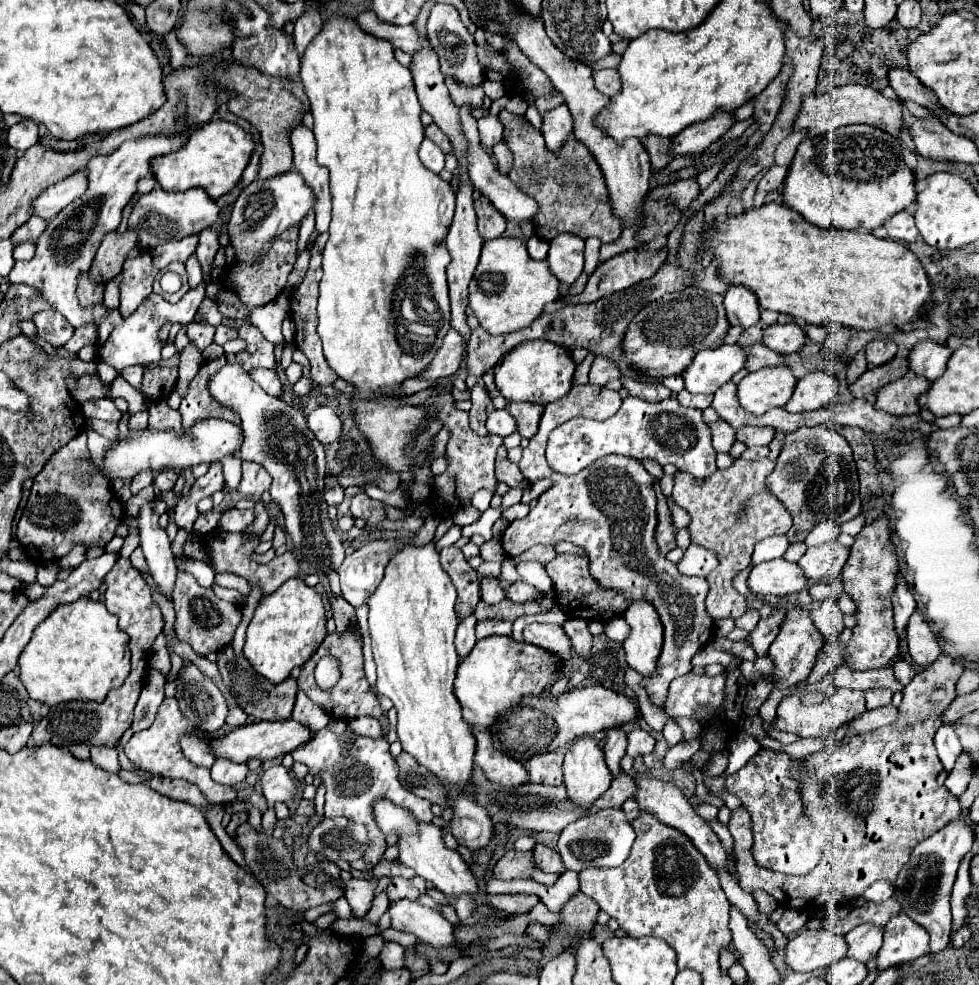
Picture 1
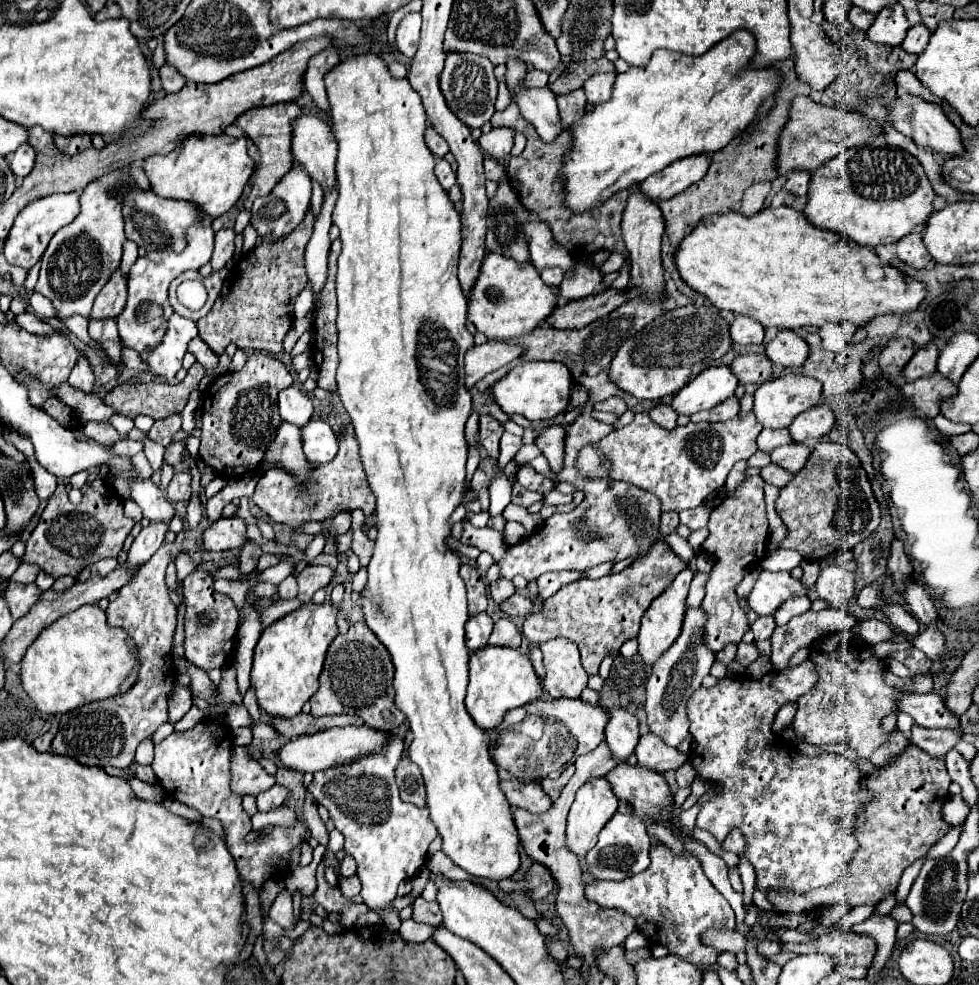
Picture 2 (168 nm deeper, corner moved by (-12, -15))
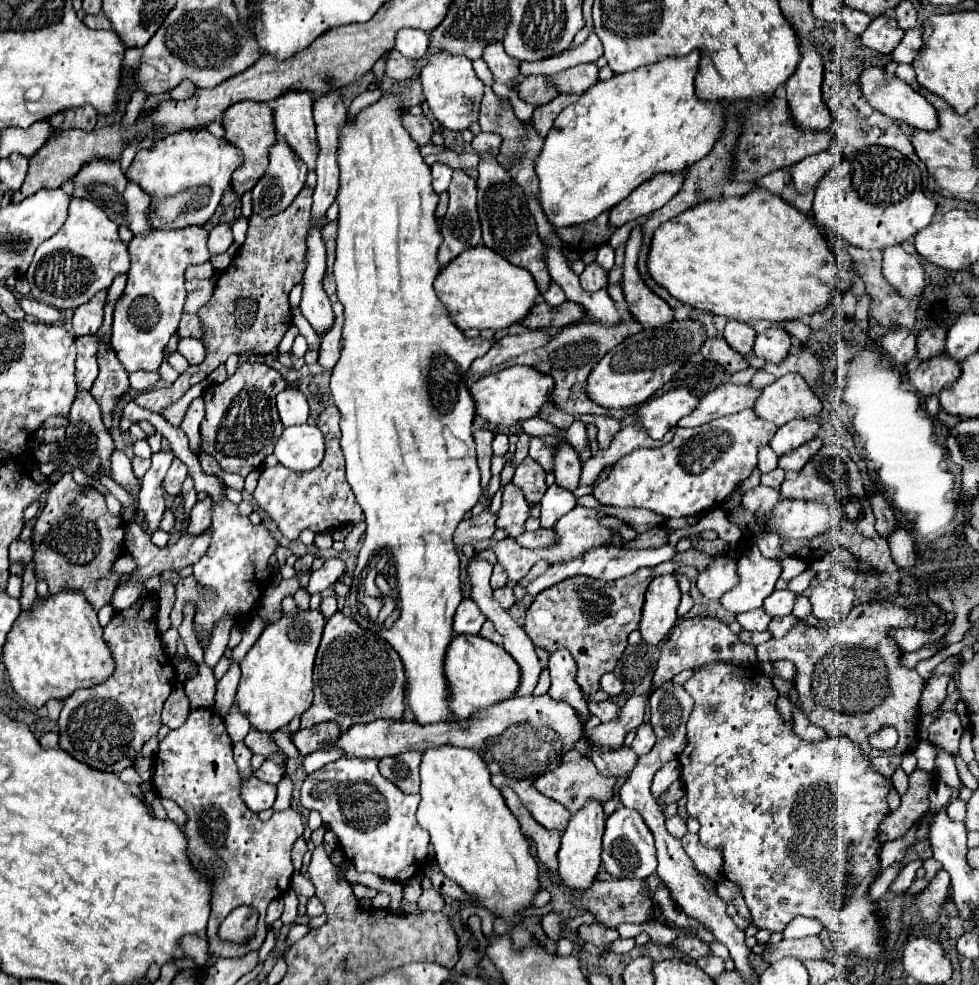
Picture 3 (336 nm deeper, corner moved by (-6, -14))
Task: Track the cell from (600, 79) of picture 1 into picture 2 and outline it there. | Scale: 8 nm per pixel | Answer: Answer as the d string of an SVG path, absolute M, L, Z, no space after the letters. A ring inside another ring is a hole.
M599 73L599 75L589 77L585 81L585 85L583 85L589 103L601 105L601 103L609 101L611 99L611 91L613 91L615 77L617 77L617 73Z

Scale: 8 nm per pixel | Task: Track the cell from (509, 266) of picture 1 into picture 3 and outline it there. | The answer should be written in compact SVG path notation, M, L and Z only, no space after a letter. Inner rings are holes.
M479 244L461 252L447 266L443 266L435 280L435 292L449 312L449 318L457 328L493 328L505 330L525 318L537 296L537 286L527 270L521 270L487 246Z

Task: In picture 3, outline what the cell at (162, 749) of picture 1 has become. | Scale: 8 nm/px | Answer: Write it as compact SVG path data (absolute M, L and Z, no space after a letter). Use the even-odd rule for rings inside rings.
M203 708L191 710L187 722L181 728L171 730L159 742L153 786L161 796L175 800L187 814L187 822L181 830L189 842L189 860L195 866L203 862L207 868L215 858L223 862L211 872L211 918L207 924L209 966L213 966L219 958L243 958L245 954L261 948L267 934L267 906L271 900L281 898L289 890L293 876L291 846L299 836L303 836L301 816L293 808L275 812L263 822L241 800L239 784L241 776L233 760L233 742L225 730L223 718L217 712ZM243 904L259 910L253 942L249 942L249 946L221 946L221 942L217 942L217 926L233 908Z

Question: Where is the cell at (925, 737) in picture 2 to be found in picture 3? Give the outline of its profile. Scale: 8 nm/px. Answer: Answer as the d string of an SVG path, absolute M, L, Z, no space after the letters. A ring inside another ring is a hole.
M921 740L917 750L913 752L917 756L917 766L925 772L933 772L933 766L935 766L935 754L937 754L937 748L931 746L927 740Z

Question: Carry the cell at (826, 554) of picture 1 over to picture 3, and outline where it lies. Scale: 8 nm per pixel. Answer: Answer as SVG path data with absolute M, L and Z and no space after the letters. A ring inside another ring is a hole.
M827 578L811 590L809 600L813 604L815 618L827 622L839 622L849 616L855 604L855 594L851 588L839 586L833 578Z

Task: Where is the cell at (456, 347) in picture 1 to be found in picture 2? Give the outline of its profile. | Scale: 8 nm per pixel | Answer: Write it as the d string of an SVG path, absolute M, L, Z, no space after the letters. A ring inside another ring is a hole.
M487 341L485 345L471 347L465 353L465 387L471 389L479 379L511 363L521 353L521 347L503 341Z

